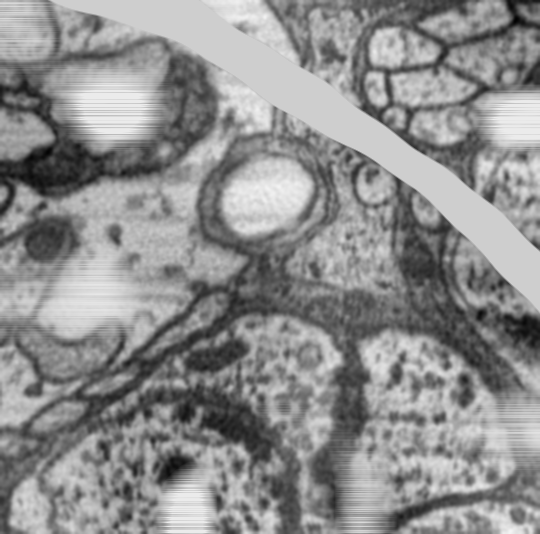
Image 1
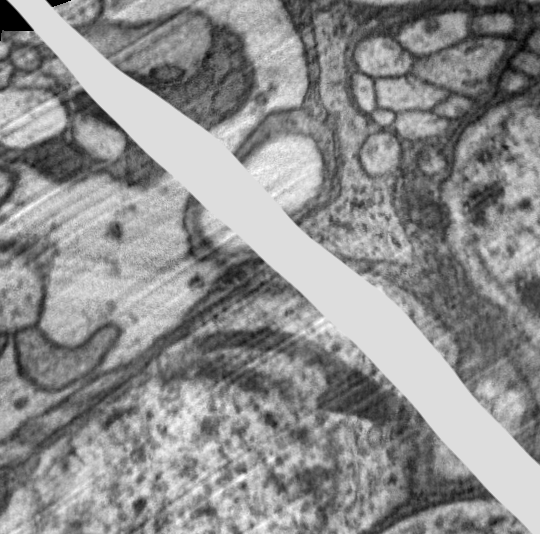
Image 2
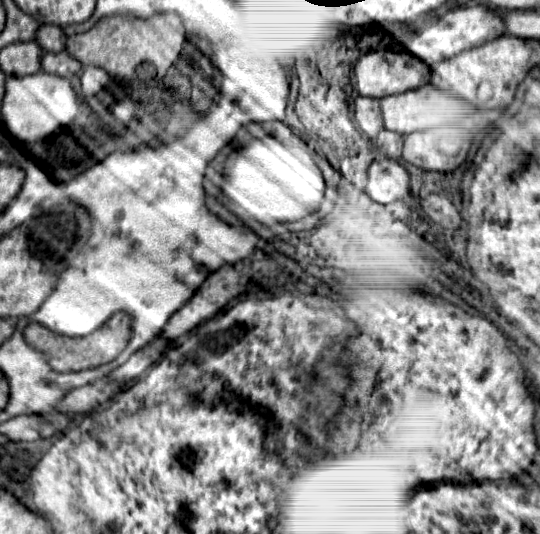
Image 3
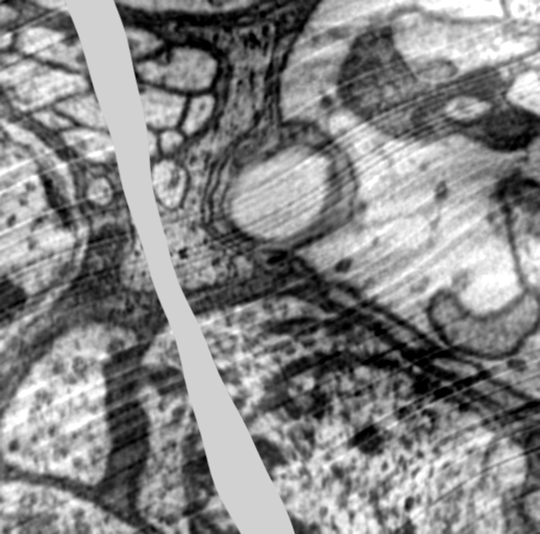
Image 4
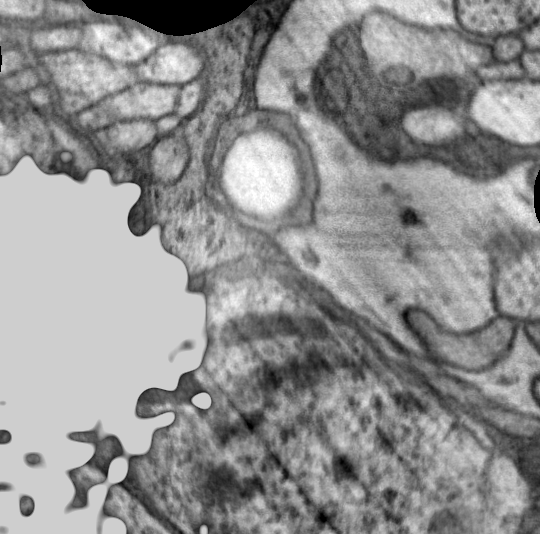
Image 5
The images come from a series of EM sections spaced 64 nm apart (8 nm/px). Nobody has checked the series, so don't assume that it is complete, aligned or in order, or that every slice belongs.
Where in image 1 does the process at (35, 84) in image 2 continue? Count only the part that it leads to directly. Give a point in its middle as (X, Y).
(22, 99)

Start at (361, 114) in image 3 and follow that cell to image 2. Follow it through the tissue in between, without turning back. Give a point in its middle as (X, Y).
(362, 90)

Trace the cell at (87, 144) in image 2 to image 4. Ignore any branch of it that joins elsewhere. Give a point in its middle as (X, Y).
(465, 108)

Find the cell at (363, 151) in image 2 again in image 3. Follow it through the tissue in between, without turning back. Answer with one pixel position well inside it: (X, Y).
(388, 183)

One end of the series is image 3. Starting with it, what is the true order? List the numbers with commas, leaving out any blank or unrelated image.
3, 1, 4, 5, 2

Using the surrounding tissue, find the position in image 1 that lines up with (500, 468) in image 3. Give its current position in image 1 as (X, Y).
(493, 486)

